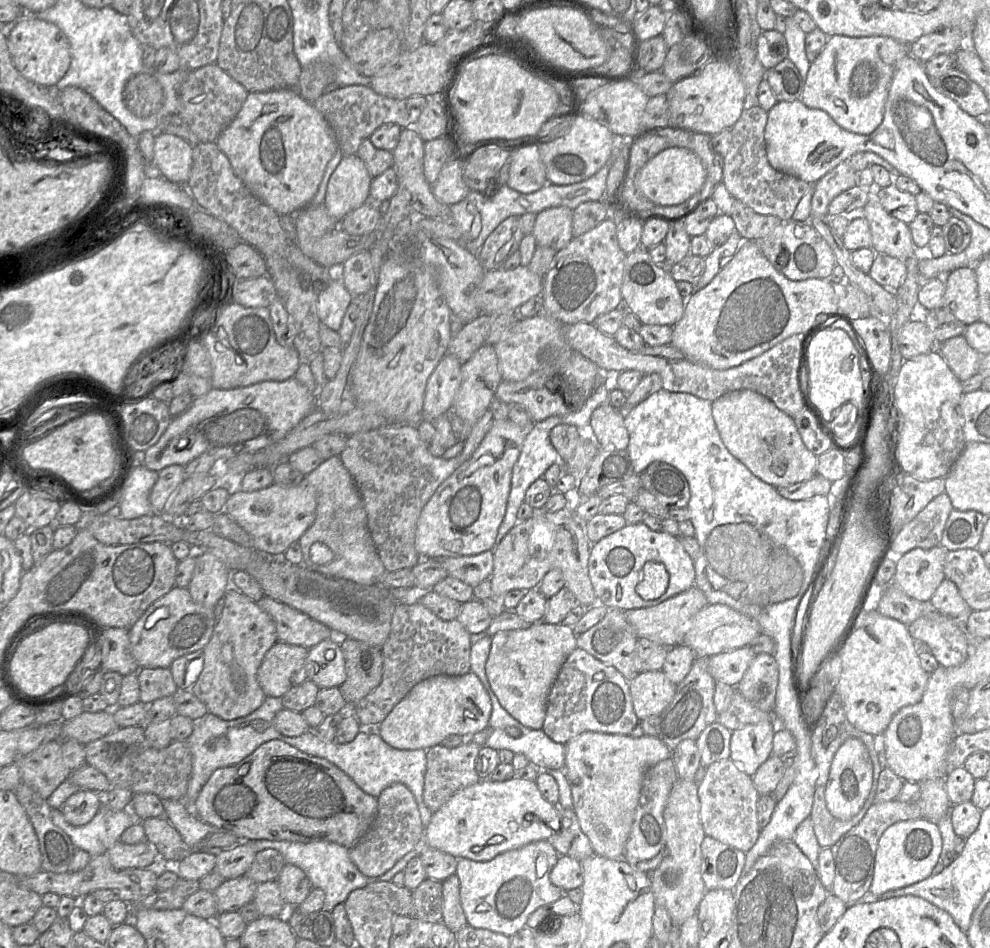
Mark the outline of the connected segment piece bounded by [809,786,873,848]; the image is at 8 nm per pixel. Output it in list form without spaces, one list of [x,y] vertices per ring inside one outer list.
[[[825,786],[815,789],[810,818],[818,844],[821,848],[832,847],[846,832],[856,826],[865,816],[873,801],[865,801],[860,811],[849,820],[840,820],[831,815],[826,806]]]

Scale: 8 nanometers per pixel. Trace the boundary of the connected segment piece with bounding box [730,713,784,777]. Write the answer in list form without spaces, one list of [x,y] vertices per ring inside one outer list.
[[[773,713],[771,721],[746,725],[732,731],[730,759],[752,777],[759,766],[772,755],[772,740],[776,730],[784,729],[777,724]]]

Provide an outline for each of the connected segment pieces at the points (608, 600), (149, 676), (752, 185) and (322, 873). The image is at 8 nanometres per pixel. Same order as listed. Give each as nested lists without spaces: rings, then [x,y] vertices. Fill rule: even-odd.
[[[642,522],[626,525],[592,544],[588,572],[597,602],[609,610],[626,611],[656,606],[695,585],[694,560],[683,547],[680,536],[673,536],[664,531],[653,531]],[[648,561],[662,563],[669,574],[666,591],[655,600],[644,600],[636,592],[644,564]]]
[[[140,668],[137,678],[140,701],[145,704],[151,704],[159,698],[174,696],[179,690],[169,668]]]
[[[747,106],[731,130],[731,146],[723,157],[723,179],[730,195],[761,215],[776,216],[788,221],[810,185],[793,175],[774,169],[766,155],[764,131],[768,112],[760,106]]]
[[[242,840],[256,853],[266,849],[274,849],[281,853],[288,864],[295,865],[309,878],[312,888],[320,888],[325,893],[325,900],[322,910],[331,912],[333,908],[344,903],[349,894],[368,884],[380,881],[391,881],[400,871],[403,871],[412,858],[419,855],[419,848],[413,849],[401,858],[390,870],[380,876],[368,877],[363,875],[349,857],[349,849],[329,841],[313,841],[309,843],[291,841],[270,841],[270,840]]]

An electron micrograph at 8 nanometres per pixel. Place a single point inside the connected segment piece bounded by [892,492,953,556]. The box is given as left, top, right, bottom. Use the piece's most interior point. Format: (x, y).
(925, 531)

